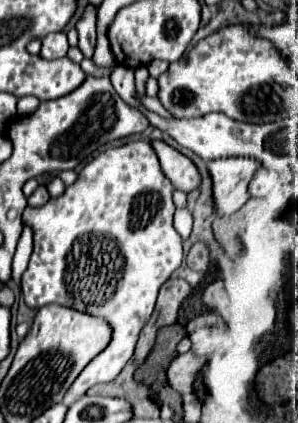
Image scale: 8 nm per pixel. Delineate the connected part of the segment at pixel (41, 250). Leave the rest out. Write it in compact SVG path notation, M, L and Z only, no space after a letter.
M137 140L119 148L103 150L83 166L77 180L67 186L61 196L49 198L49 202L43 206L27 206L23 211L23 225L28 225L33 230L33 252L29 266L21 278L25 304L29 308L61 304L95 318L103 318L111 326L111 342L85 366L79 378L75 378L63 398L67 406L79 400L91 386L99 382L111 382L123 370L123 366L133 356L141 328L147 324L153 312L161 284L167 282L171 272L177 270L183 262L181 236L173 228L175 204L171 200L171 192L173 186L163 176L151 144Z

